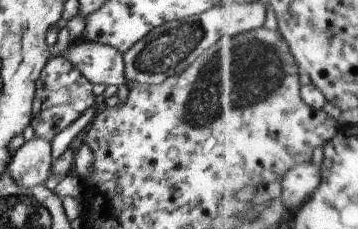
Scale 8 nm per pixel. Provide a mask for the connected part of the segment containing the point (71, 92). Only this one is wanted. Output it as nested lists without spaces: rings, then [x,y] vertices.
[[[63,56],[47,59],[34,86],[35,91],[28,125],[33,129],[35,136],[41,137],[45,141],[51,141],[59,131],[73,123],[85,109],[99,103],[98,98],[91,92],[91,83]]]

